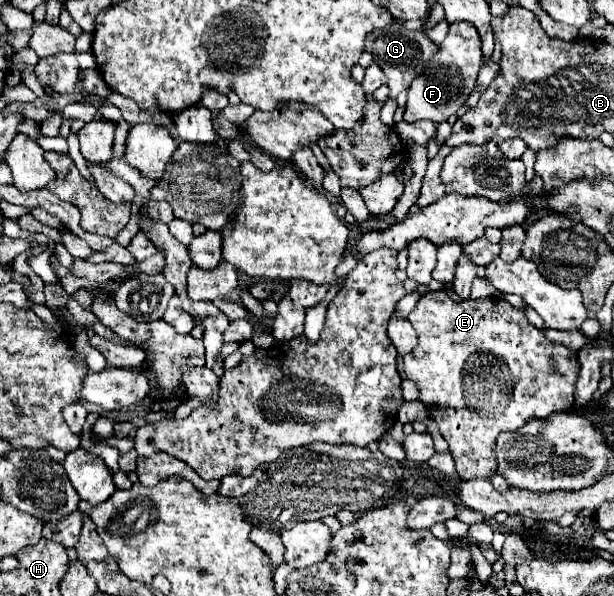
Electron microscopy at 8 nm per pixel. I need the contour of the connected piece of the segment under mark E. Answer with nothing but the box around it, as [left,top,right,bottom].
[402,290,580,480]

